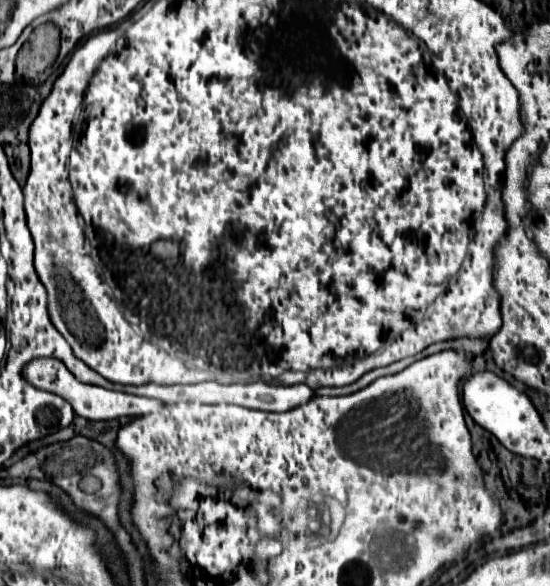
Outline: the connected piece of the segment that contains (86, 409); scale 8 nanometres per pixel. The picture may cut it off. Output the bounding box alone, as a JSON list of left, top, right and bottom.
[22,357,162,421]

